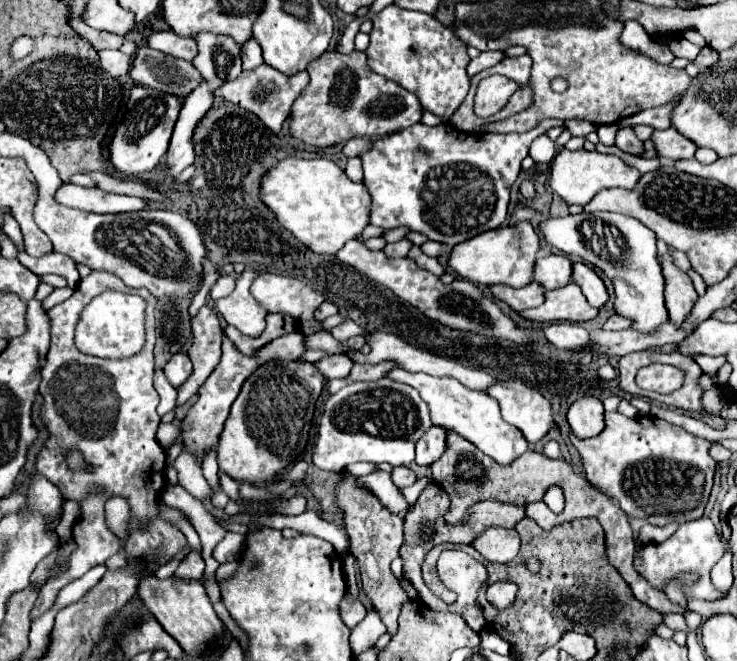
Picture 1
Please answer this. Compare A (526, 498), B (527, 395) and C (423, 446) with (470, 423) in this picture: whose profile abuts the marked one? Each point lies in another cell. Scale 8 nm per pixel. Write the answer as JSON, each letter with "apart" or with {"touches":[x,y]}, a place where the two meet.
{"A":{"touches":[482,451]},"B":{"touches":[504,419]},"C":{"touches":[439,426]}}

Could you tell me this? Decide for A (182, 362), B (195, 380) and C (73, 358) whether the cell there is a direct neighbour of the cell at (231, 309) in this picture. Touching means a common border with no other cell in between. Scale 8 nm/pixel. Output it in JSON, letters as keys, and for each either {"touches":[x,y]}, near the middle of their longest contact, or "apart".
{"A":"apart","B":{"touches":[214,310]},"C":"apart"}

